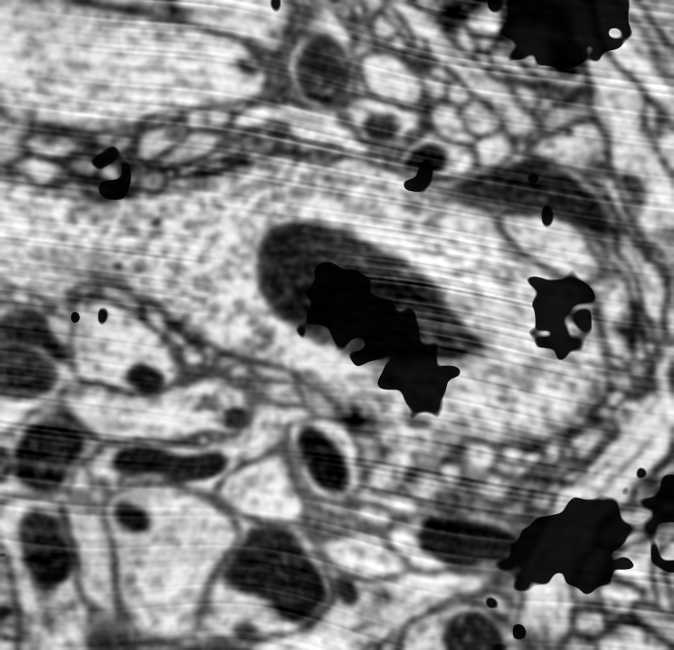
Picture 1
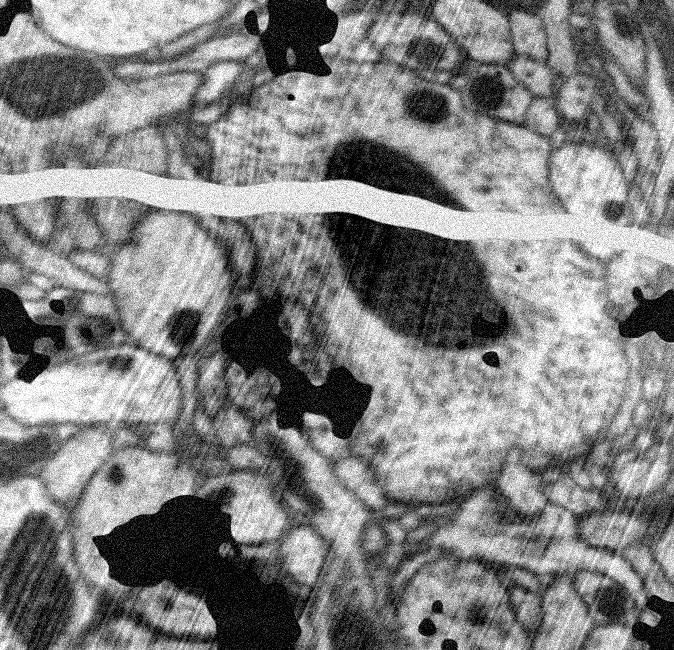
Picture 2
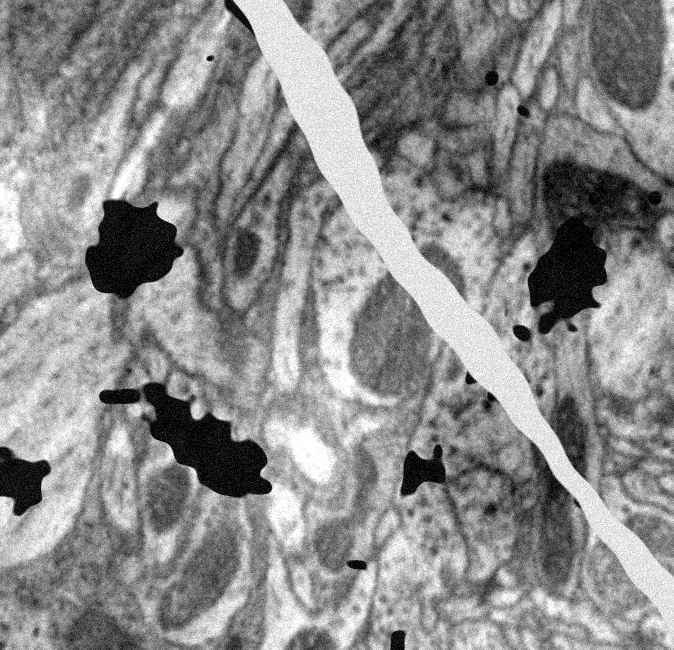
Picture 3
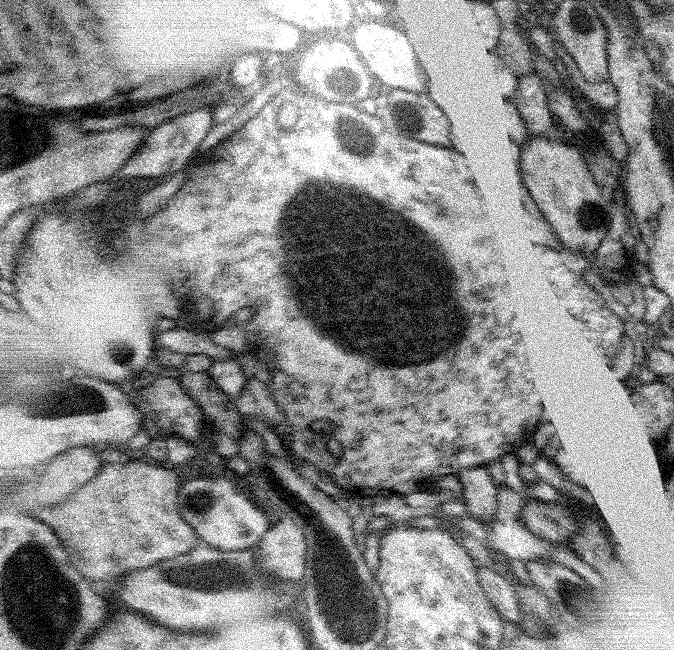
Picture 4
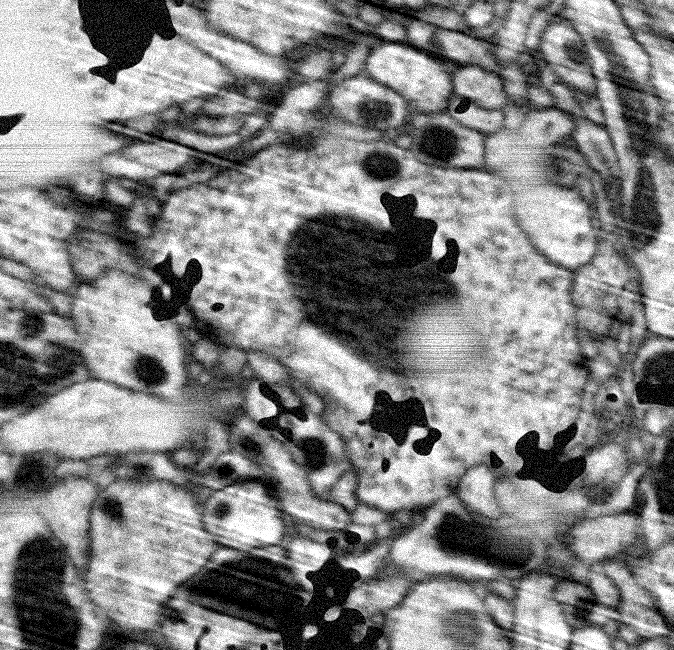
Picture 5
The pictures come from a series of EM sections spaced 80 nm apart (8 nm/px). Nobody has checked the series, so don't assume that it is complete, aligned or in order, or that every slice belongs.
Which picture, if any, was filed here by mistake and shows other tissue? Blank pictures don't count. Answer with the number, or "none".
3

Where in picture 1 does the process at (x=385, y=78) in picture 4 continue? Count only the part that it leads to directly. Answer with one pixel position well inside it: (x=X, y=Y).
(x=388, y=77)

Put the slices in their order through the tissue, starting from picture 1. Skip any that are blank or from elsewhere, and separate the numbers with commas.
1, 5, 2, 4

